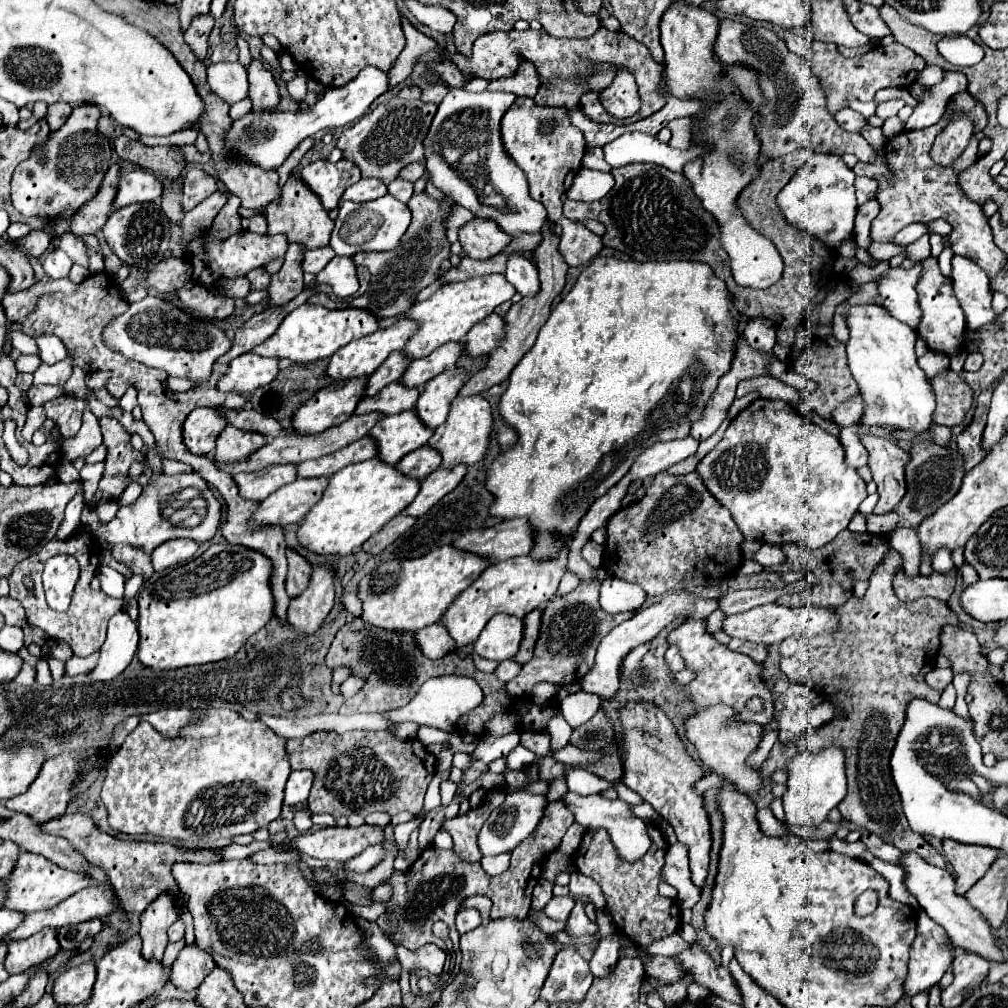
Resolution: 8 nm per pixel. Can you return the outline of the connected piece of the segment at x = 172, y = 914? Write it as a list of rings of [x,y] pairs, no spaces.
[[[170,891],[158,895],[158,899],[154,899],[154,903],[150,903],[150,907],[140,915],[140,937],[144,943],[144,957],[162,959],[162,953],[168,943],[166,929],[178,919],[178,915],[178,901],[174,899],[174,895],[170,895]]]

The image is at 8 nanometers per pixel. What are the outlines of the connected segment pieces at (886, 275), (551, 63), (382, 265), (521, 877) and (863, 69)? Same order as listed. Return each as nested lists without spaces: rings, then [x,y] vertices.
[[[914,261],[910,269],[904,267],[890,267],[878,279],[878,291],[882,297],[884,307],[902,323],[908,323],[916,329],[920,321],[920,307],[916,299],[916,283],[922,275],[924,261]]]
[[[544,27],[538,29],[538,31],[532,31],[532,29],[526,29],[526,31],[508,31],[508,33],[502,33],[502,31],[494,31],[494,33],[486,33],[482,37],[476,39],[474,43],[474,49],[472,49],[472,55],[470,59],[464,57],[464,55],[454,55],[452,61],[460,67],[462,73],[466,75],[474,75],[474,77],[482,77],[482,79],[502,79],[502,77],[510,77],[516,73],[518,69],[518,57],[516,53],[520,53],[524,59],[532,61],[536,65],[536,71],[540,75],[540,81],[542,85],[552,79],[554,75],[556,77],[578,77],[578,75],[584,75],[588,71],[592,71],[592,67],[588,67],[590,63],[610,63],[614,67],[626,67],[634,73],[636,77],[636,83],[638,83],[638,93],[640,93],[640,99],[642,99],[642,107],[636,115],[631,118],[620,120],[614,119],[608,113],[606,109],[602,107],[600,99],[598,99],[598,93],[596,91],[588,91],[584,93],[584,97],[580,99],[580,105],[584,109],[584,113],[594,119],[594,121],[602,121],[602,123],[614,123],[616,125],[627,125],[640,121],[652,113],[656,113],[658,109],[664,107],[664,99],[658,95],[658,83],[662,79],[662,67],[652,59],[648,47],[644,47],[642,43],[638,43],[636,39],[632,39],[630,35],[622,33],[622,31],[608,31],[606,27],[600,27],[592,37],[586,37],[586,39],[564,39],[564,37],[552,37]]]
[[[424,193],[414,195],[408,201],[408,207],[412,211],[412,223],[408,227],[408,231],[404,233],[400,245],[392,251],[384,251],[384,253],[358,253],[354,255],[354,263],[358,265],[366,265],[372,273],[372,281],[368,291],[364,293],[364,307],[370,307],[370,311],[378,317],[396,317],[404,311],[410,309],[410,305],[414,303],[414,297],[428,287],[430,283],[436,281],[438,271],[440,271],[440,263],[442,259],[450,257],[450,243],[446,241],[444,235],[444,223],[442,219],[446,217],[446,205],[450,205],[452,199],[446,199],[444,205],[436,203],[434,199],[426,197]]]
[[[552,801],[546,807],[546,813],[542,817],[542,823],[536,827],[536,833],[524,839],[514,851],[512,851],[512,863],[508,871],[504,871],[498,877],[490,877],[482,865],[478,863],[466,863],[454,855],[454,851],[440,849],[436,845],[430,845],[422,851],[422,857],[416,859],[416,863],[410,865],[406,871],[396,871],[392,877],[384,883],[390,883],[392,897],[386,905],[386,915],[390,921],[390,935],[394,941],[404,941],[408,949],[420,947],[420,943],[442,943],[432,933],[432,925],[436,921],[450,923],[450,931],[456,931],[454,917],[462,909],[462,899],[470,895],[486,895],[492,899],[492,917],[494,919],[524,919],[530,901],[532,901],[532,889],[540,879],[542,861],[548,853],[552,853],[558,843],[562,841],[568,827],[574,823],[574,813],[564,801]]]
[[[810,41],[810,47],[812,47],[812,57],[808,59],[808,63],[814,59],[814,73],[820,79],[820,87],[826,93],[826,107],[830,115],[848,107],[848,101],[852,99],[870,101],[874,93],[882,87],[910,87],[912,83],[916,83],[918,75],[926,67],[926,61],[918,53],[914,53],[912,49],[900,43],[892,43],[888,47],[878,45],[868,53],[856,57],[840,55],[836,45],[830,43]]]

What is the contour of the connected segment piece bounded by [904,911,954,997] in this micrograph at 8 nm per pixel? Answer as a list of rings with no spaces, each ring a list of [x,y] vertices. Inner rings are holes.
[[[924,911],[918,913],[918,935],[910,949],[908,979],[904,981],[904,993],[916,995],[926,991],[942,979],[946,969],[952,965],[954,947],[946,939],[946,931],[934,923]]]

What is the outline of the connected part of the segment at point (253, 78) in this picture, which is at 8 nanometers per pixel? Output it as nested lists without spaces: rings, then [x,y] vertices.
[[[252,59],[252,63],[248,65],[248,75],[250,75],[248,97],[254,105],[252,111],[254,113],[274,111],[280,101],[280,93],[278,93],[278,85],[276,85],[272,73],[264,67],[264,63],[260,59]]]

